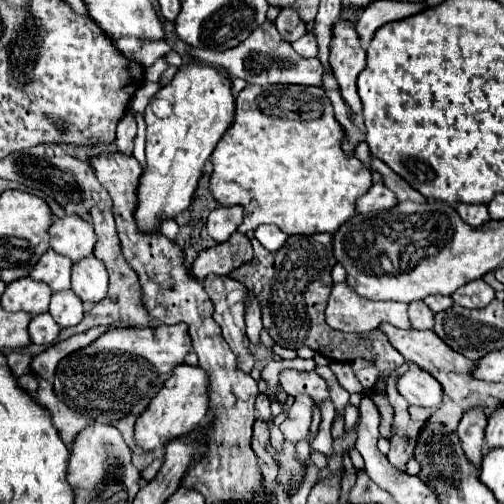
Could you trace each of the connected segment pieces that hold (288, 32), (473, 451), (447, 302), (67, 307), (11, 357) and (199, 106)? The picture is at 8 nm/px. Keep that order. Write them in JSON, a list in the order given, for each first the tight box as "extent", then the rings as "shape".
[{"extent":[274,7,308,43],"shape":[[[292,7],[280,9],[280,13],[278,13],[274,25],[276,25],[278,33],[280,33],[286,41],[290,41],[290,43],[296,41],[296,39],[300,39],[304,33],[308,33],[306,23],[300,19],[298,11],[292,9]]]},{"extent":[456,409,486,469],"shape":[[[472,409],[472,413],[464,413],[464,417],[456,429],[466,457],[476,469],[480,469],[480,463],[482,463],[484,427],[486,427],[484,413],[480,413],[480,409]]]},{"extent":[424,295,452,313],"shape":[[[428,295],[428,297],[424,297],[424,303],[434,313],[438,313],[438,311],[444,311],[444,309],[452,307],[452,297],[448,297],[448,295]]]},{"extent":[50,291,84,329],"shape":[[[58,291],[52,295],[50,301],[50,315],[54,321],[64,329],[64,327],[74,327],[82,321],[84,309],[82,301],[72,293],[72,291]]]},{"extent":[6,351,32,377],"shape":[[[12,351],[12,353],[6,355],[8,367],[10,367],[10,371],[14,373],[14,377],[22,377],[22,375],[26,373],[30,359],[32,359],[30,355],[26,355],[26,353],[16,353],[16,351]]]},{"extent":[136,65,234,231],"shape":[[[182,65],[174,79],[162,87],[144,111],[148,169],[140,177],[136,223],[144,231],[156,231],[162,217],[188,211],[198,187],[202,167],[216,143],[234,121],[234,95],[226,75],[208,65]]]}]

